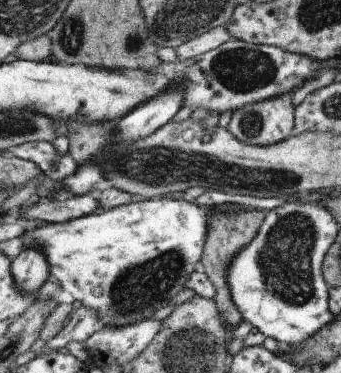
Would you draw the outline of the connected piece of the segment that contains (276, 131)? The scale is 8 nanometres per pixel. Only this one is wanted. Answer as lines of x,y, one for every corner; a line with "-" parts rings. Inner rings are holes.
290,91
282,97
246,105
234,111
227,129
240,141
260,145
260,147
290,139
296,127
297,107
292,107
294,92

